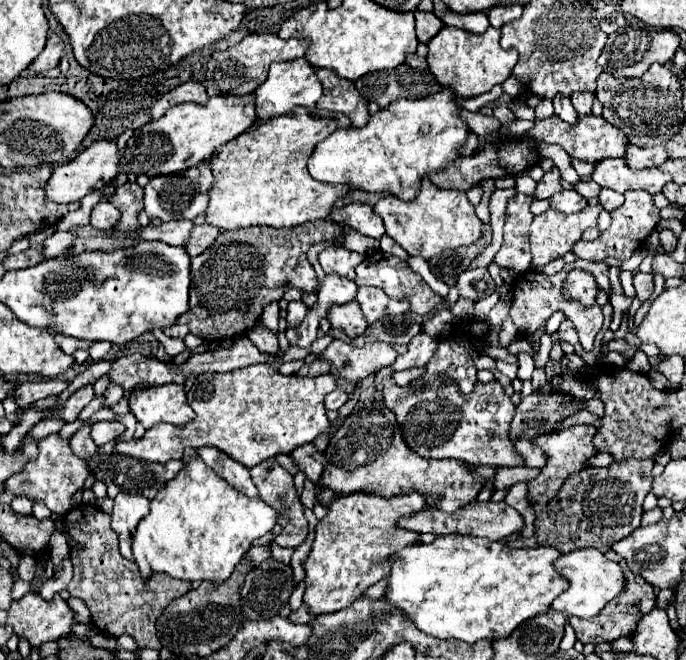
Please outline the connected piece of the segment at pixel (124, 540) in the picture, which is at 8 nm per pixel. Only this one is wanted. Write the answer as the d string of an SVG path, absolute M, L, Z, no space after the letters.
M117 494L117 498L113 500L113 522L111 528L115 530L117 538L119 538L119 548L123 552L123 556L133 558L131 556L131 536L139 524L139 520L143 516L147 516L149 512L149 500L145 496L139 494Z

